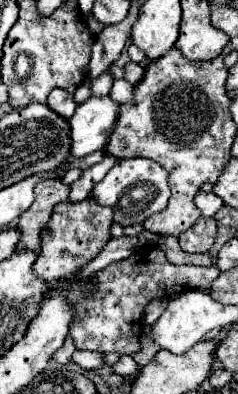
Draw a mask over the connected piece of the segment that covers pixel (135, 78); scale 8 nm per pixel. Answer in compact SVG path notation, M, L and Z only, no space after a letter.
M128 62L126 68L124 68L124 72L126 72L124 78L126 78L130 84L134 84L134 86L136 86L136 84L142 80L142 76L144 76L144 70L142 70L136 62Z

